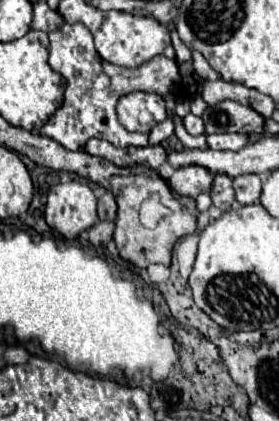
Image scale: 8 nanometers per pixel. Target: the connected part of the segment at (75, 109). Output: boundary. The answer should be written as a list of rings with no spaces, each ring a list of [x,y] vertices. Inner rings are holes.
[[[64,24],[60,30],[48,34],[50,38],[50,58],[48,64],[52,70],[66,78],[64,102],[56,114],[40,128],[40,134],[60,142],[68,150],[82,150],[90,138],[108,140],[114,146],[148,146],[148,134],[128,132],[120,126],[116,118],[116,102],[134,90],[155,92],[164,96],[168,93],[180,94],[180,72],[176,60],[166,58],[164,54],[152,58],[150,62],[138,68],[122,68],[102,60],[94,48],[92,34],[82,24]]]

